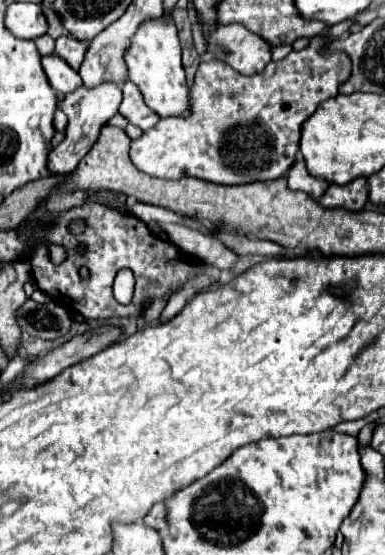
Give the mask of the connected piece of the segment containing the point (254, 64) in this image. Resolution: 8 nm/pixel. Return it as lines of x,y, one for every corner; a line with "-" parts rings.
238,23
216,27
208,35
208,51
240,75
256,75
270,61
270,45

